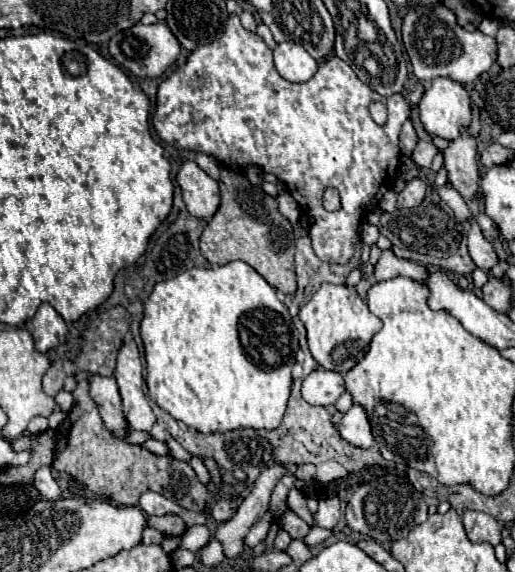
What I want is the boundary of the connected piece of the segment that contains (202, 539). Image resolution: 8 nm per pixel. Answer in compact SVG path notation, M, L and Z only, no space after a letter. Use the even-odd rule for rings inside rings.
M207 526L189 528L189 530L183 534L181 546L187 548L187 550L191 550L191 552L197 552L197 550L201 550L201 548L209 542L209 536L211 536L211 532L209 532Z

